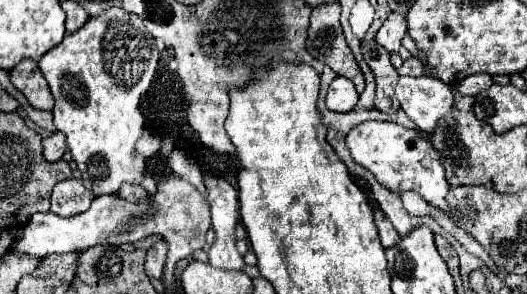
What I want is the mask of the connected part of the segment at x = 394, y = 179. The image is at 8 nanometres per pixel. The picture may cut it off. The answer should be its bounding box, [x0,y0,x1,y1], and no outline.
[345,120,449,212]

